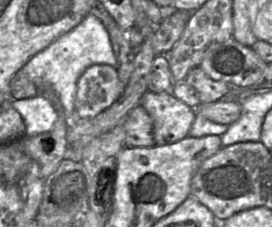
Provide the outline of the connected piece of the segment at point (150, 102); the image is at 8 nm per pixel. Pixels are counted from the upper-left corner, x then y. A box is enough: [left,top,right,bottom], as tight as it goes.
[140,91,196,145]

